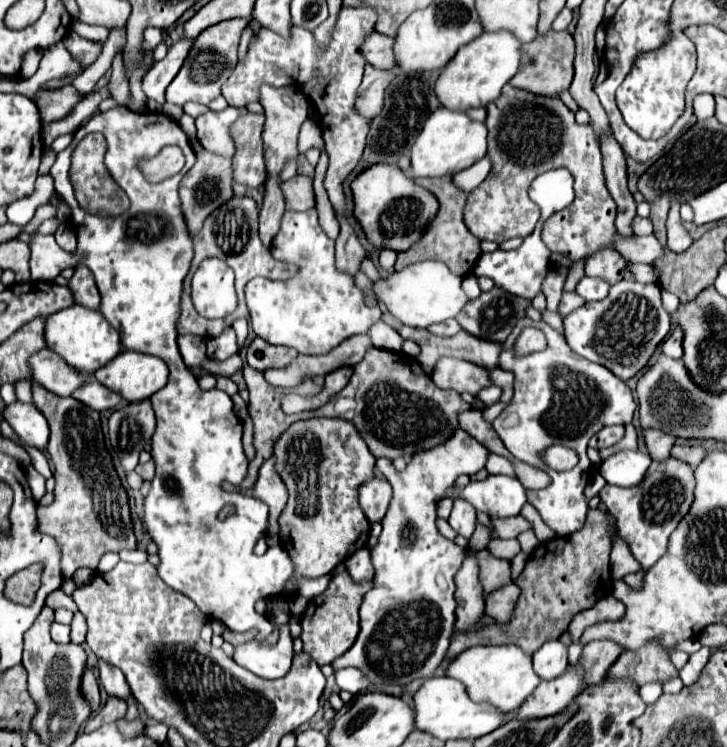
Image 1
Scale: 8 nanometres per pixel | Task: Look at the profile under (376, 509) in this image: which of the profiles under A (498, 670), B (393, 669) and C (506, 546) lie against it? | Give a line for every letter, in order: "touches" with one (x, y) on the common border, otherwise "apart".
A: apart
B: touches (390, 498)
C: apart

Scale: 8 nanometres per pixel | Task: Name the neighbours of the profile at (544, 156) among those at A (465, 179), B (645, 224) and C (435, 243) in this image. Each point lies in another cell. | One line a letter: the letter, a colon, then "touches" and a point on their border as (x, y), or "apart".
A: touches (486, 176)
B: touches (643, 235)
C: touches (466, 224)

